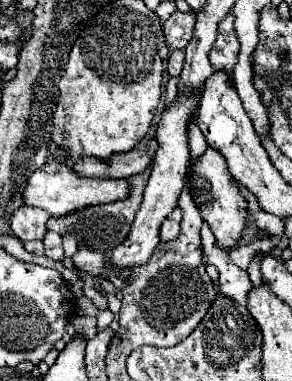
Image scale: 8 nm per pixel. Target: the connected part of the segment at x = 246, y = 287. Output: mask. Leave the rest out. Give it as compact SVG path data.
M206 223L202 225L200 235L202 235L202 251L206 257L206 263L214 265L220 273L220 293L234 299L240 305L246 305L246 295L250 293L250 287L254 287L252 281L248 279L248 273L242 271L240 267L236 267L230 261L226 251L216 247L216 243L214 243L216 239L214 239L210 227L206 227Z

